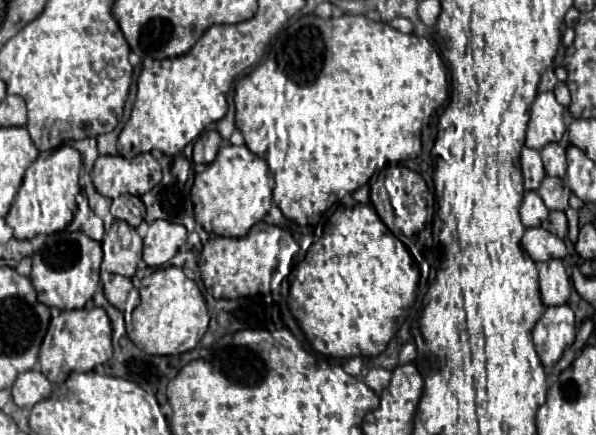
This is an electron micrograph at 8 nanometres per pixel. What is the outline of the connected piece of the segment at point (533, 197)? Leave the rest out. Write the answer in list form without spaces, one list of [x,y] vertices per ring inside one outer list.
[[[525,192],[523,204],[521,204],[521,222],[525,224],[525,228],[533,228],[533,226],[541,226],[543,220],[547,220],[549,210],[543,204],[543,200],[537,196],[537,192]]]

